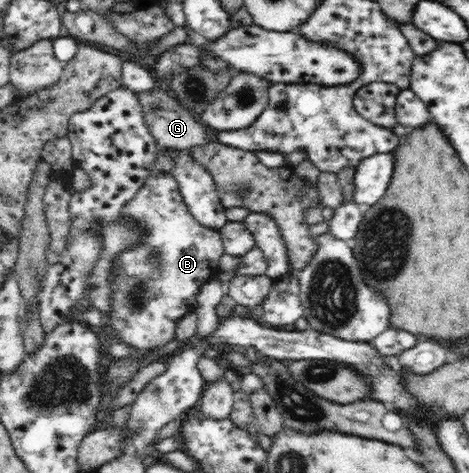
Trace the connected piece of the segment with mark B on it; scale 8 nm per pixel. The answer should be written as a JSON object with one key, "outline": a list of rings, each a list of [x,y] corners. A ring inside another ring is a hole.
{"outline":[[[159,171],[146,178],[146,184],[140,188],[132,200],[129,200],[121,210],[123,216],[140,222],[146,232],[146,242],[137,249],[132,249],[120,257],[117,264],[117,282],[121,292],[115,294],[115,312],[111,318],[111,326],[129,342],[129,346],[155,350],[167,347],[177,330],[177,321],[185,314],[193,313],[197,306],[196,297],[201,288],[218,273],[218,263],[224,256],[224,245],[219,229],[201,225],[190,212],[183,200],[177,181],[172,173]]]}

